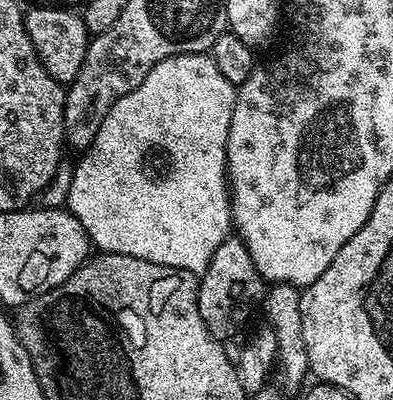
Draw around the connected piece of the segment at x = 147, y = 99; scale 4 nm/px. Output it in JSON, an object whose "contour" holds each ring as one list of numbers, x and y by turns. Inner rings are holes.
{"contour":[[195,52,185,56,166,58,146,74,146,78,135,88,130,90,106,114,94,142,83,153,84,156,76,164,72,172,72,181,68,184,68,211,82,222,84,233,93,245,97,244,100,252,117,252,118,254,130,254,134,258,142,258,146,262,154,262,171,268,190,270,202,274,210,266,210,258,214,258,214,250,222,246,222,242,229,239,232,227,232,201,228,186,228,135,230,134,230,120,234,114,234,102,236,101,237,85,226,82,214,66,211,55]]}

